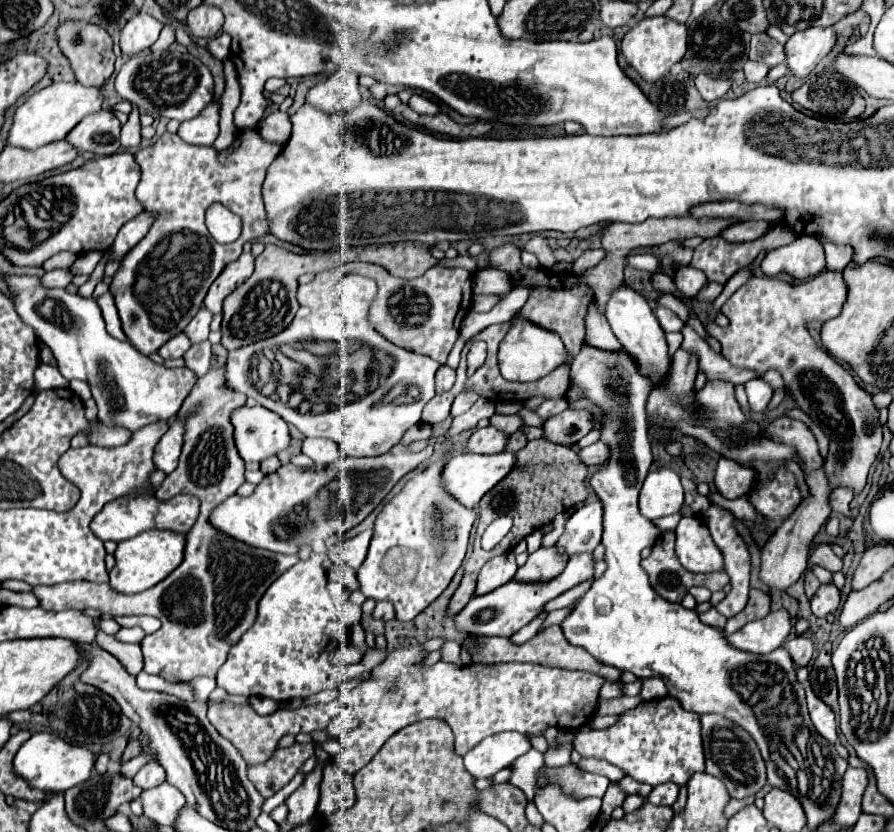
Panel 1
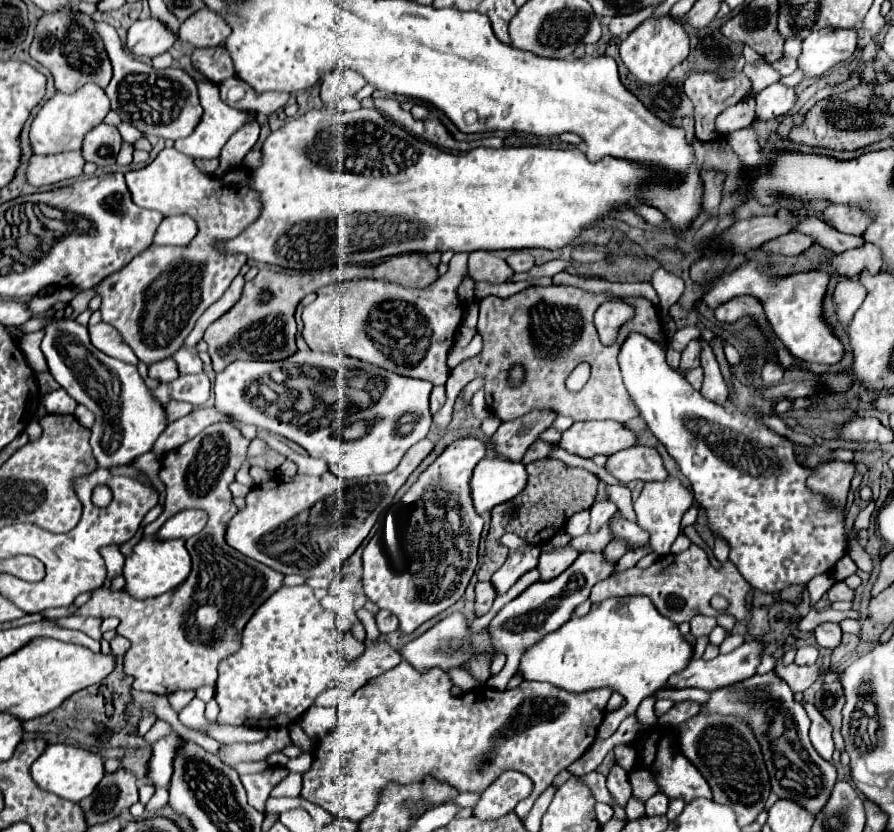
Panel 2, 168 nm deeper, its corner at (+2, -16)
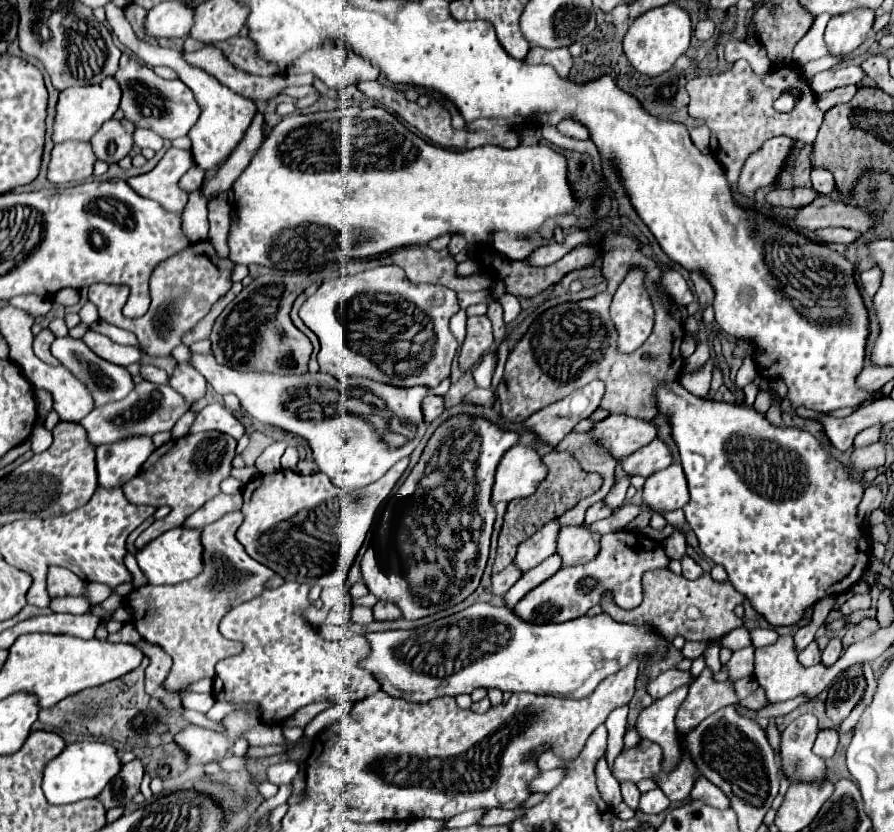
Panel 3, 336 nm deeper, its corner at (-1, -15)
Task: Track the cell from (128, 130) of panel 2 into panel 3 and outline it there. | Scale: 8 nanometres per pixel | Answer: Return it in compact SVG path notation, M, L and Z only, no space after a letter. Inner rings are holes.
M136 129L136 131L134 131L134 143L136 143L140 149L150 147L150 149L158 151L158 149L162 147L164 139L158 137L158 135L156 135L154 131L150 131L150 129Z

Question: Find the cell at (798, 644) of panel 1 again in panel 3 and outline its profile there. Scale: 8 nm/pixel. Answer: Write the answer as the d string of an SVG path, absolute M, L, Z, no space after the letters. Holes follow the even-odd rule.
M812 641L812 643L798 655L798 659L800 659L800 663L802 663L804 667L810 667L810 665L820 663L820 649L818 649L816 641Z

